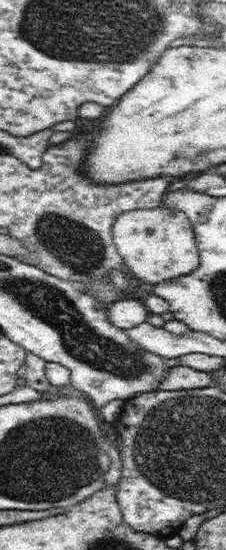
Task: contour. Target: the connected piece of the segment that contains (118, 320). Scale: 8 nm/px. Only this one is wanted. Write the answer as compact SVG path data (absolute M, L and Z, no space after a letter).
M136 297L115 301L107 309L110 323L114 327L124 330L146 322L150 318L150 315L145 302L141 302Z

